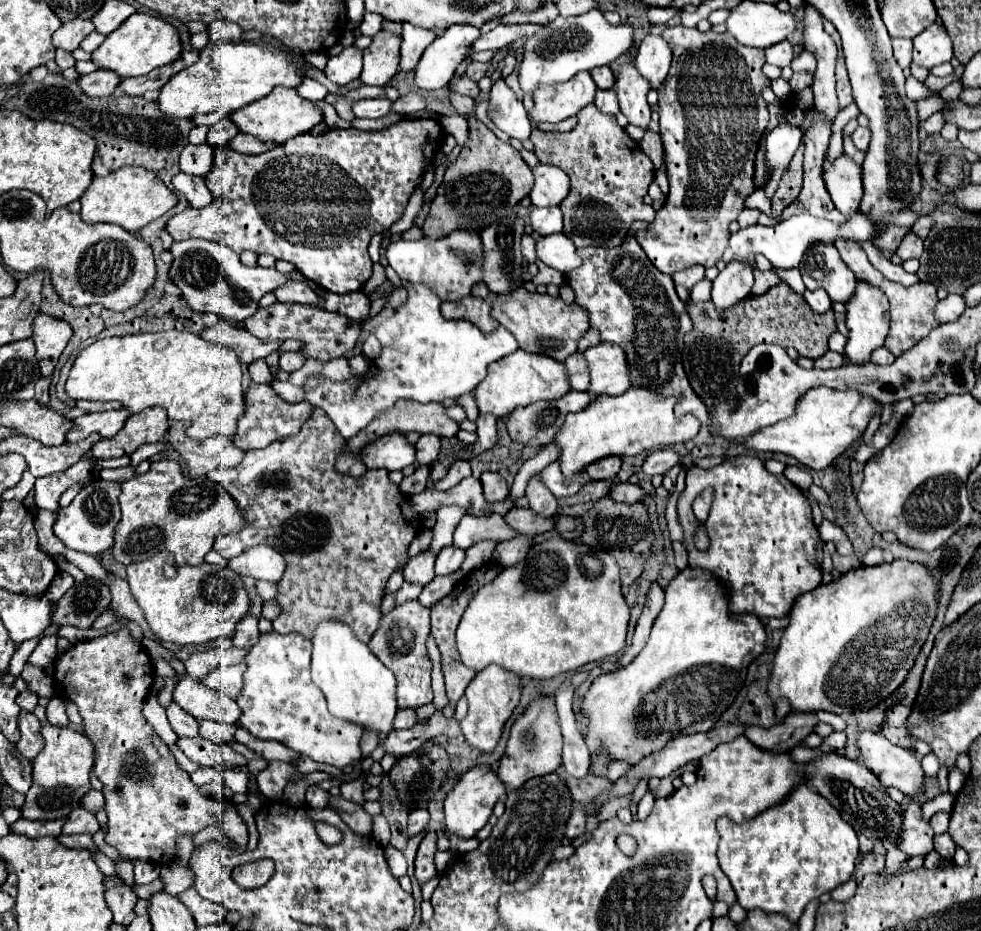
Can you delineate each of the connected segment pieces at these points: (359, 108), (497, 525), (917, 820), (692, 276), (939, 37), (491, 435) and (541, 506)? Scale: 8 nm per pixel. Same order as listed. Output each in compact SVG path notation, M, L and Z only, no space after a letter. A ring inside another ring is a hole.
M387 97L379 99L363 99L353 103L353 113L357 117L367 117L367 119L381 119L387 113L391 113L391 101Z
M497 513L489 515L489 517L473 517L473 515L465 515L453 535L453 543L461 549L467 549L471 545L475 545L477 541L483 539L493 539L497 543L513 539L515 531L511 531L511 527L507 527L505 519Z
M911 801L905 811L905 825L901 831L899 847L909 855L927 855L933 849L933 831L931 823L923 819L921 803Z
M693 265L693 267L683 269L683 271L679 271L679 273L671 275L671 277L673 277L673 281L675 281L675 289L677 289L679 299L681 299L681 301L687 301L693 285L705 277L705 267Z
M933 23L931 27L927 27L927 31L919 33L913 43L913 61L917 65L923 65L925 69L947 63L953 57L951 37L941 23Z
M479 415L477 417L477 421L475 421L475 425L477 425L477 435L479 435L479 441L473 445L473 457L475 455L479 455L481 451L487 451L487 449L491 449L493 445L495 445L495 433L497 433L497 429L495 429L495 417L493 415Z
M533 475L527 483L527 499L529 499L529 507L543 517L553 517L557 511L557 499L555 495L551 495L551 491L547 491L547 487L543 487L543 481L539 479L539 475Z

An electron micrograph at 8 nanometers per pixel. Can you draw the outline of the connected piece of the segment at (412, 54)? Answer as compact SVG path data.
M411 23L402 24L402 42L401 42L401 71L409 73L417 67L423 51L427 49L427 45L431 45L431 41L437 37L433 31L423 29L423 27L415 27Z

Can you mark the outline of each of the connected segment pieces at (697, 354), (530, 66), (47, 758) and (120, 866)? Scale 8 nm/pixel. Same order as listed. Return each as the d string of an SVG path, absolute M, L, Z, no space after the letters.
M779 283L775 287L771 287L767 293L763 295L749 295L747 299L741 299L739 303L735 303L735 307L729 307L725 311L719 311L713 307L711 301L687 301L687 313L693 321L693 329L687 333L685 339L685 349L683 349L683 367L685 373L691 381L693 391L701 397L701 401L707 407L713 407L715 403L721 403L727 399L727 395L735 389L737 379L739 379L739 365L743 361L743 357L747 355L747 351L753 345L759 343L777 343L781 347L795 347L799 355L809 357L809 359L817 359L827 351L827 339L831 333L837 331L835 325L835 317L833 317L833 309L829 309L827 313L815 313L803 299L803 295L795 293L787 283Z
M597 9L579 17L557 17L555 21L547 23L539 33L529 37L523 45L525 53L519 65L519 83L525 93L533 95L539 83L563 83L583 69L589 71L593 67L613 63L631 47L631 43L633 27L629 23L611 25Z
M43 725L41 735L45 739L45 749L33 761L33 785L21 811L23 819L61 819L79 805L87 791L91 791L89 773L95 765L95 747L91 739L71 727Z
M121 861L117 863L117 873L119 877L127 883L127 885L135 885L135 877L133 877L133 867L129 861Z

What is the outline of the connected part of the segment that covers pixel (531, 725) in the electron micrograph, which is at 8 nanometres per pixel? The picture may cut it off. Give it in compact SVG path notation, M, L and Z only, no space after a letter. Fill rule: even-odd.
M541 695L535 701L531 701L529 707L513 723L511 737L507 741L505 755L499 761L497 775L507 785L507 791L517 789L531 777L539 777L539 775L557 771L557 767L561 765L561 749L563 749L563 735L561 735L561 727L559 727L555 697Z

